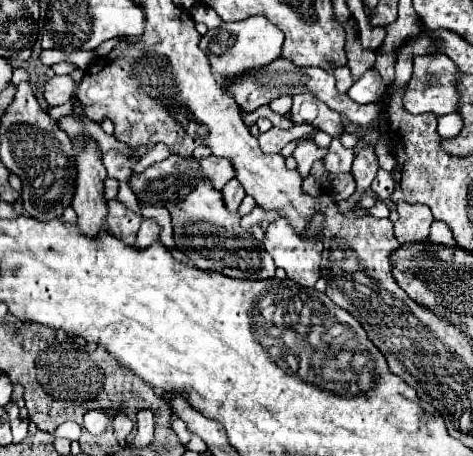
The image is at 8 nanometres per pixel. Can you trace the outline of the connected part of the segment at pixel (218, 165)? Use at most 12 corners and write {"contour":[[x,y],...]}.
{"contour":[[201,159],[201,169],[215,189],[235,177],[231,161]]}

